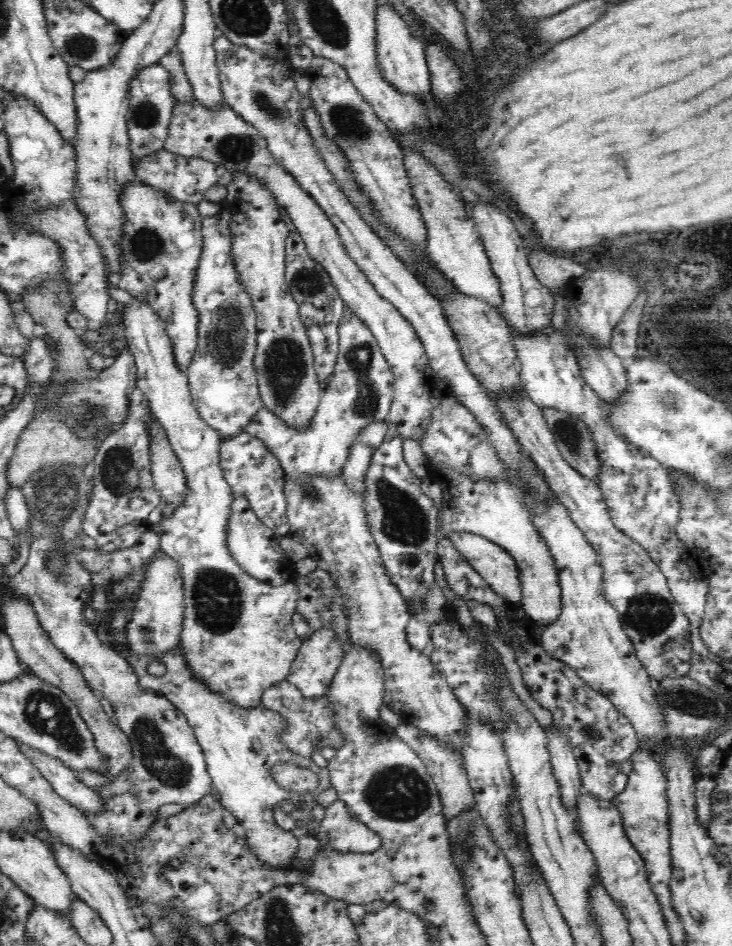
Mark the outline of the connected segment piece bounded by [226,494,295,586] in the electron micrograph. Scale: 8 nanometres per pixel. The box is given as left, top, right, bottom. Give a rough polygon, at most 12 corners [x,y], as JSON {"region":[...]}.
{"region":[[232,494],[226,544],[252,578],[293,580],[275,532]]}

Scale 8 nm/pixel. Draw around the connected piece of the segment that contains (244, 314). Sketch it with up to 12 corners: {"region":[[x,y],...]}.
{"region":[[205,197],[193,405],[223,439],[263,407],[231,210]]}

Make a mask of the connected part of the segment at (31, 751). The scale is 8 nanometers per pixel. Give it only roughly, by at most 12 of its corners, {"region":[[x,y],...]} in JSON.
{"region":[[18,744],[74,808],[97,814],[104,801],[60,759]]}

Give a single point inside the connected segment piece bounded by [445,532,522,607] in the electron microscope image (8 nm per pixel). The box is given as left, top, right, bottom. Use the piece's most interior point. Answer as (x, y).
(494, 564)

